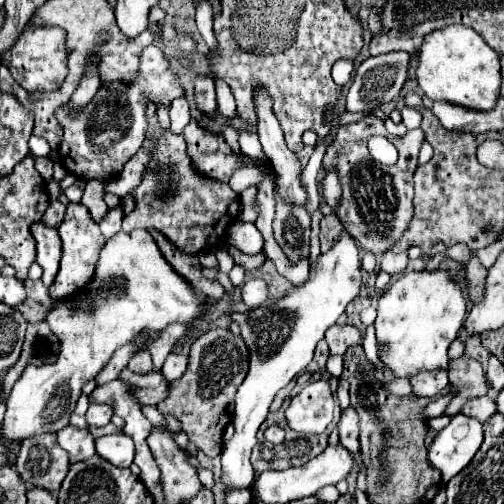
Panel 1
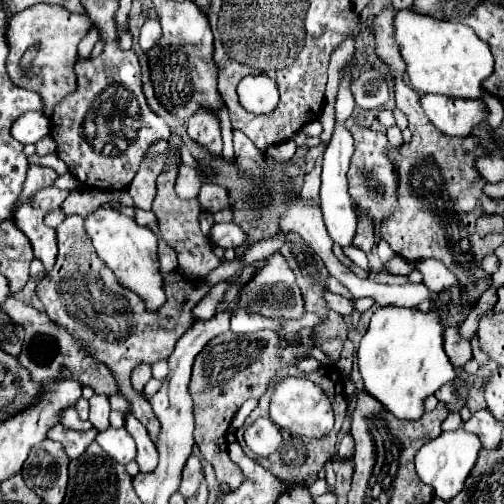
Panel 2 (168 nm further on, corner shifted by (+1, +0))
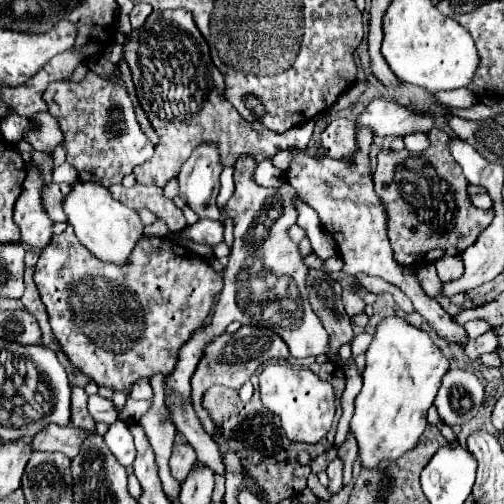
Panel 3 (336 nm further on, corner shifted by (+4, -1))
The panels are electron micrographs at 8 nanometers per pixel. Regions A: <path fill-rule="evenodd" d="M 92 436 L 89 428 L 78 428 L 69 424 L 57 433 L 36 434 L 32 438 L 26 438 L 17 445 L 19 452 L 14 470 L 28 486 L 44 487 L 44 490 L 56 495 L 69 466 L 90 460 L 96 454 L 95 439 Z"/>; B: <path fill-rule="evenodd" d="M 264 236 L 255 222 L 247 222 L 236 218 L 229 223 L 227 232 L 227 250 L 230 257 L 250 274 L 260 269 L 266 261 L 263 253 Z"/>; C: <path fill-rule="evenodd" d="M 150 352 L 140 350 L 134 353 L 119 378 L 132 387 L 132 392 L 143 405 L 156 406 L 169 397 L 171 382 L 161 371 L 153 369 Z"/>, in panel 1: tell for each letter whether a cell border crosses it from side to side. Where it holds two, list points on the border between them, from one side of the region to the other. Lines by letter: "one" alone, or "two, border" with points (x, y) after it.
A: two, border (57, 433), (56, 442), (67, 452), (70, 464)
B: two, border (229, 246), (233, 245), (248, 254), (262, 252)
C: two, border (125, 367), (141, 374), (153, 370)

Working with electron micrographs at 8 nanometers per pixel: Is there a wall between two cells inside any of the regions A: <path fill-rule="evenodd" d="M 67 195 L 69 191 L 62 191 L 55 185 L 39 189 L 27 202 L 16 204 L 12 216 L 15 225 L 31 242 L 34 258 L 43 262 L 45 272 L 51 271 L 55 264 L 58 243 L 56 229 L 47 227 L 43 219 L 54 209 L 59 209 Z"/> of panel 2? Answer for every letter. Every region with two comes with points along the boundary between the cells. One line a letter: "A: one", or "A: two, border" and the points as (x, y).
A: one

